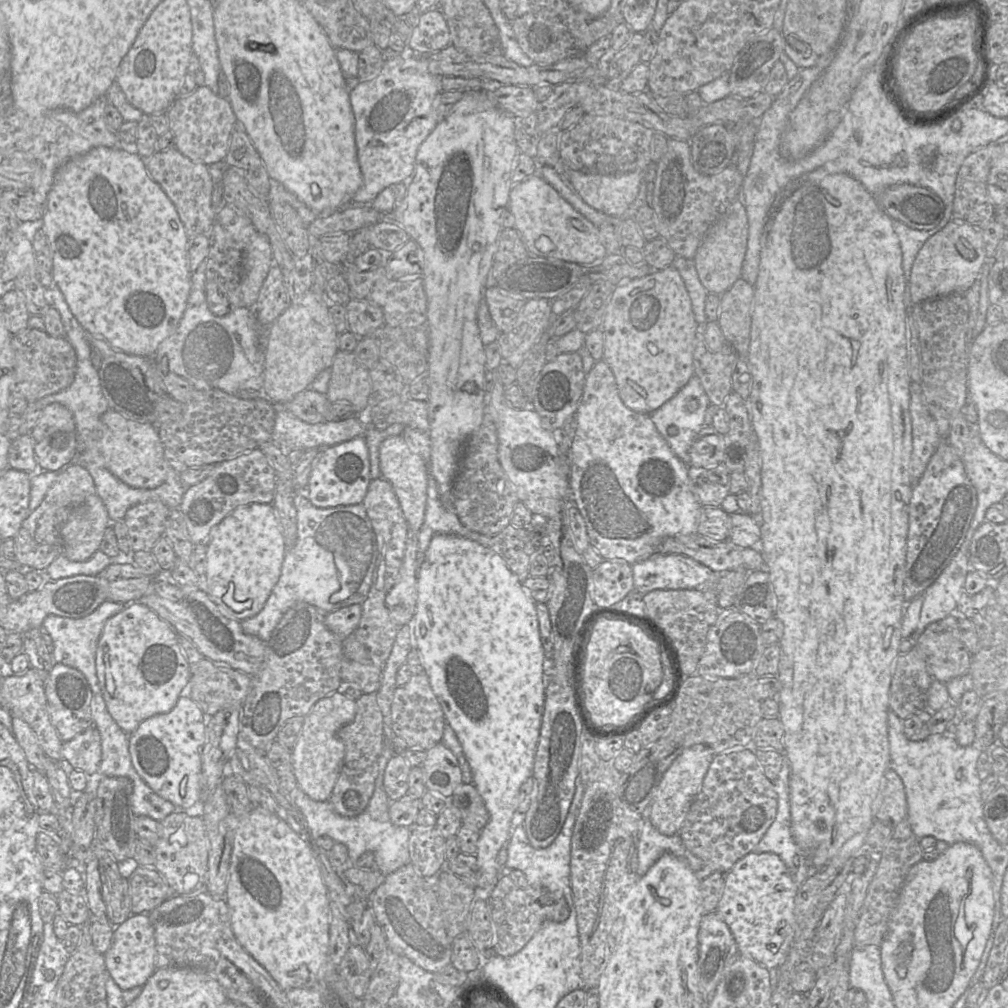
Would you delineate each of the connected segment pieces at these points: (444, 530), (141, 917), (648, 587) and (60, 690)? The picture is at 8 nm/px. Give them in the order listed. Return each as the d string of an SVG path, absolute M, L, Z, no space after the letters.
M429 474L424 520L418 531L419 566L432 537L436 534L457 535L484 546L488 544L488 537L491 537L471 531L460 522L452 505L451 508L446 506L438 492L435 479Z
M148 913L131 914L126 921L117 925L104 957L110 976L122 991L144 986L157 969L155 930Z
M656 553L650 558L637 562L632 565L632 575L634 591L644 595L653 590L679 590L679 589L695 589L705 582L716 582L718 593L718 573L712 571L707 566L681 554L661 554Z
M56 663L46 680L45 694L50 720L62 742L67 742L93 725L91 689L85 676L77 669Z

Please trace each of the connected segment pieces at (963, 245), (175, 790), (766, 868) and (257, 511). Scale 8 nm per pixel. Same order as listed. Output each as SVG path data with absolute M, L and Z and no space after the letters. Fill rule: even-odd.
M950 220L941 231L924 243L914 260L910 278L912 303L919 304L951 293L965 293L978 278L984 262L982 231L968 223Z
M182 695L171 711L145 719L129 735L133 767L156 794L174 804L177 810L193 807L200 797L206 722L194 700L189 695Z
M752 851L734 864L725 874L717 911L729 927L739 954L768 970L784 963L794 943L794 903L797 892L798 886L790 871L775 853Z
M272 503L237 507L211 529L206 544L204 576L209 598L229 619L242 621L255 616L279 579L285 552L282 527Z

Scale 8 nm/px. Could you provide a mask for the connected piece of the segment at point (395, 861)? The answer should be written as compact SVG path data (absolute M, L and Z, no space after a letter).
M378 771L373 795L367 808L356 817L339 815L329 801L315 801L298 786L290 792L291 798L303 816L312 843L320 836L328 836L335 842L343 843L349 854L349 863L354 863L363 853L371 851L375 856L375 868L388 875L410 863L409 836L410 828L395 825L389 815L389 800L383 786L384 771Z

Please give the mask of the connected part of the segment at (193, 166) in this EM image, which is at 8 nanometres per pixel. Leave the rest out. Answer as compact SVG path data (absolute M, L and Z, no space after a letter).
M176 147L156 151L144 160L150 177L160 186L175 206L188 238L200 234L208 235L209 238L217 210L212 205L214 182L208 171L208 166L193 162L181 154Z

